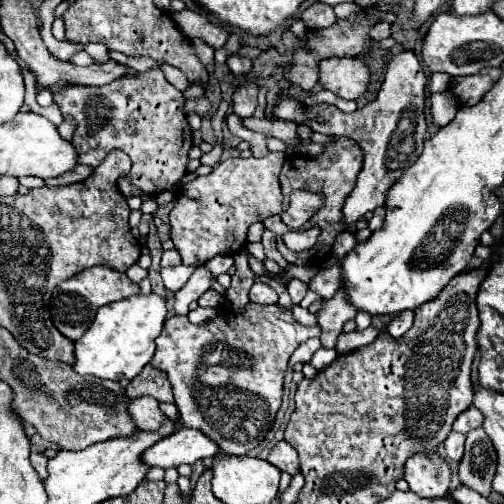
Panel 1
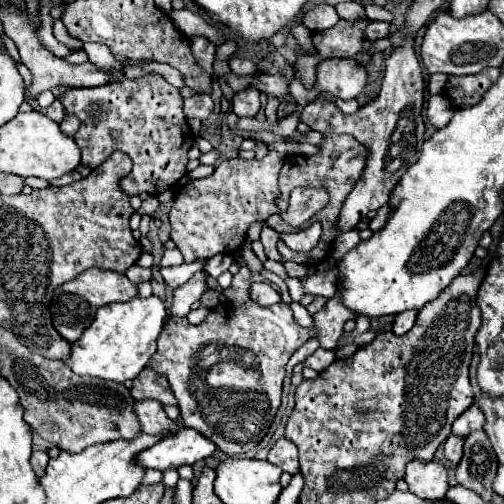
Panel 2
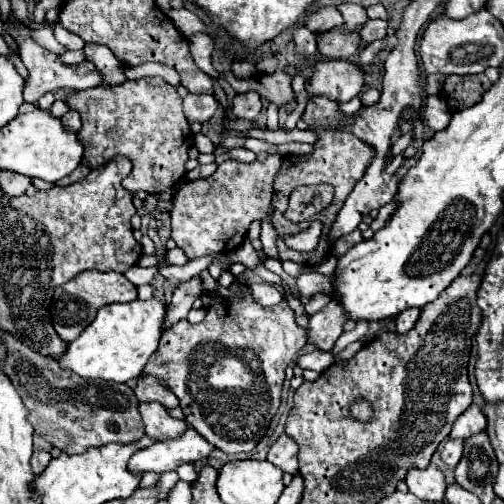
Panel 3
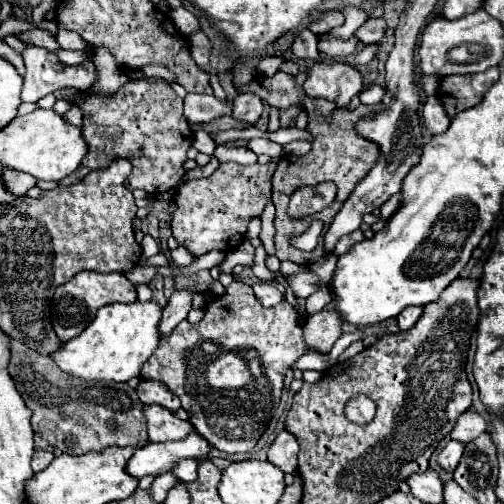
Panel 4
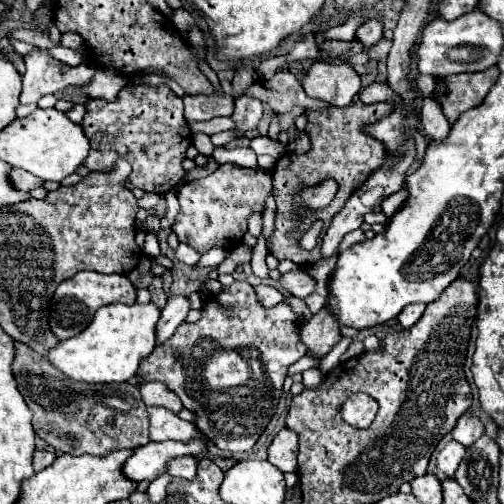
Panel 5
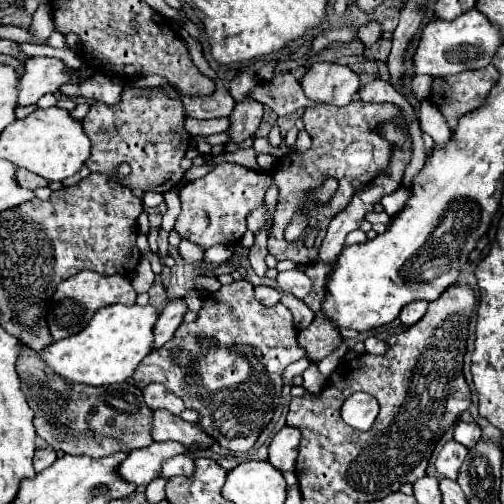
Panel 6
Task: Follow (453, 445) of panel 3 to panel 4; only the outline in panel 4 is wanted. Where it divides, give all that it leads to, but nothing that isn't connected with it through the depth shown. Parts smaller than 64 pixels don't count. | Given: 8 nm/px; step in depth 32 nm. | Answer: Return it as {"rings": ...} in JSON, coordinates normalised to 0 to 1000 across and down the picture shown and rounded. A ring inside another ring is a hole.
{"rings":[[[893,873],[893,877],[877,889],[877,897],[869,901],[869,917],[873,917],[873,925],[877,925],[885,937],[901,937],[901,929],[905,929],[905,921],[913,917],[917,901],[921,901],[921,881],[913,881],[913,877],[905,877],[905,873]]]}

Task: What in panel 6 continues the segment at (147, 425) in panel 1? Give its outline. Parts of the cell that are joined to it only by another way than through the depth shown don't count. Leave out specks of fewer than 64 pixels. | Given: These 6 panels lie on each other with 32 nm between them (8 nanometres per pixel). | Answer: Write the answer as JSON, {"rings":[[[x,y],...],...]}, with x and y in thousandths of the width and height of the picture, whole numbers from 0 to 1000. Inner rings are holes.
{"rings":[[[302,813],[302,873],[306,877],[345,873],[365,885],[389,877],[401,893],[425,881],[425,873],[413,861],[405,861],[405,853],[393,841],[365,837],[361,829],[341,825],[341,817],[333,813]]]}

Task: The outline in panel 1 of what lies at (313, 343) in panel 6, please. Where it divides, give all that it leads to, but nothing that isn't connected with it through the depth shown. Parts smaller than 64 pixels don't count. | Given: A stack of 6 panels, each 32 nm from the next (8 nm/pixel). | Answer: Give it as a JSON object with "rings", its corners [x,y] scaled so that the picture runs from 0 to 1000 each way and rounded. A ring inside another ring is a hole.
{"rings":[[[679,571],[667,579],[663,591],[639,595],[639,611],[631,615],[627,631],[631,631],[631,647],[639,655],[635,679],[643,690],[667,687],[667,671],[679,659],[683,639],[702,635],[706,619],[710,619],[710,611],[702,603],[690,603]]]}

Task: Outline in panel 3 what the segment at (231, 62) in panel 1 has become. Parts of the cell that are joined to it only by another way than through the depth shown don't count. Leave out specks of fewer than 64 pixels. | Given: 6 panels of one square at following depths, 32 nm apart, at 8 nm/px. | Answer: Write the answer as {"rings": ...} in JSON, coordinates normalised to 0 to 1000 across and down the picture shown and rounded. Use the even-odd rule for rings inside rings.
{"rings":[[[464,119],[460,123],[460,143],[464,143],[468,155],[492,155],[508,143],[508,131],[492,119]]]}

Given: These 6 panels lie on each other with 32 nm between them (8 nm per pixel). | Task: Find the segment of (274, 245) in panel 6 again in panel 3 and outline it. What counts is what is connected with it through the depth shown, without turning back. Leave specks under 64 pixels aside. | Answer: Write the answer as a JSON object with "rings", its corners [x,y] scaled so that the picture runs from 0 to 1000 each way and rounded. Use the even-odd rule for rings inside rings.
{"rings":[[[627,254],[627,262],[631,262],[635,278],[623,286],[623,302],[619,306],[611,306],[611,310],[563,310],[560,333],[556,333],[552,349],[548,349],[548,389],[544,389],[548,421],[536,433],[536,444],[552,460],[552,504],[556,504],[556,516],[579,516],[579,520],[591,520],[591,524],[603,524],[603,528],[623,528],[643,508],[655,504],[655,452],[659,452],[659,444],[667,437],[667,425],[675,421],[687,389],[698,381],[706,361],[722,349],[722,341],[726,341],[726,333],[730,333],[730,325],[734,325],[734,317],[742,310],[742,298],[730,286],[722,286],[718,278],[710,278],[702,266],[671,262],[671,258],[631,258],[631,254]],[[611,365],[615,369],[619,365],[655,365],[663,373],[663,393],[659,393],[651,413],[643,413],[639,421],[631,421],[623,433],[611,437],[611,440],[635,437],[643,444],[631,492],[623,492],[623,500],[587,500],[587,496],[571,496],[571,488],[563,484],[563,448],[579,448],[579,440],[571,440],[560,425],[571,413],[575,381],[587,369],[611,369]]]}

